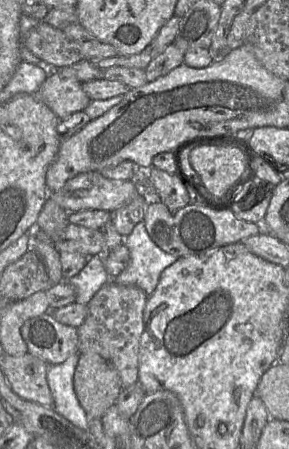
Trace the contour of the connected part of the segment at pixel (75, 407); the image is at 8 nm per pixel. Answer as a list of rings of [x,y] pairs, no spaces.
[[[75,353],[63,363],[48,367],[47,383],[50,388],[52,408],[74,426],[89,430],[89,419],[81,407],[74,390],[74,373],[80,353]]]

